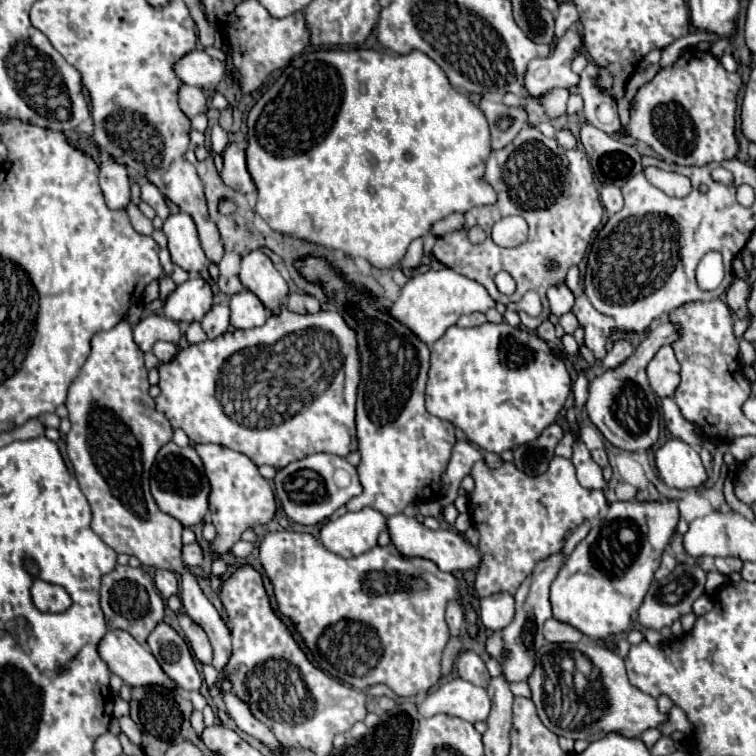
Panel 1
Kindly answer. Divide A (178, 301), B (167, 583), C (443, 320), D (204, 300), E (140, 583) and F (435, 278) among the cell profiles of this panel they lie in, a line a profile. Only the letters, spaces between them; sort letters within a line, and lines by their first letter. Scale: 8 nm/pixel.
A D
B
C F
E

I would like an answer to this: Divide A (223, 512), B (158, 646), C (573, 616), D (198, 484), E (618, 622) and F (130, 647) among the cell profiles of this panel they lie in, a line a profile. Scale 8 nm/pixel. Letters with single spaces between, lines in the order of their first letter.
A
B
C E
D
F

